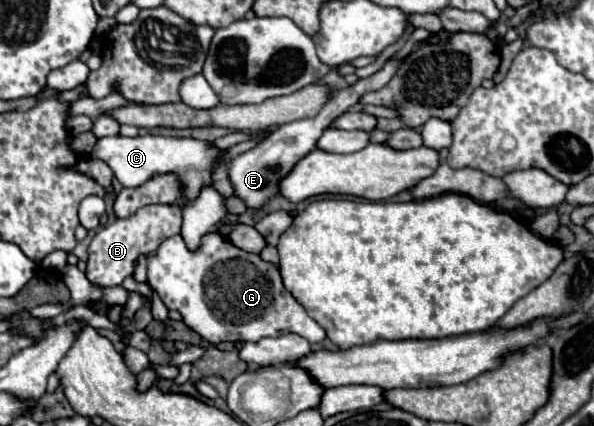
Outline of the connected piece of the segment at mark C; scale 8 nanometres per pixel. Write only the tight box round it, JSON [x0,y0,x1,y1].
[91,134,221,200]

